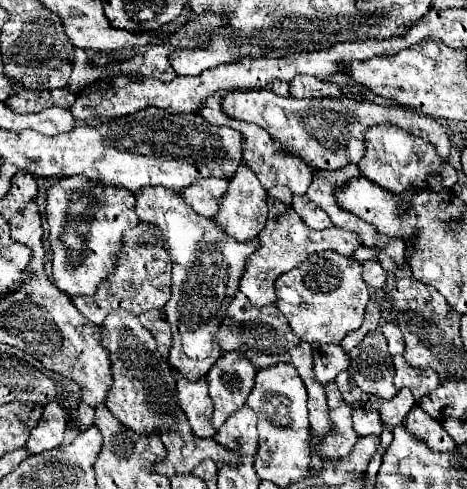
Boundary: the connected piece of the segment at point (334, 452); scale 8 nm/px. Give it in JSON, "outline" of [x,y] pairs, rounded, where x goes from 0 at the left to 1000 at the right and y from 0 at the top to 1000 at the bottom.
{"outline":[[[745,826],[707,838],[711,883],[690,892],[685,908],[668,912],[668,928],[685,928],[702,941],[728,941],[754,920],[754,912],[767,904],[767,892],[756,877],[752,847],[754,834]]]}

